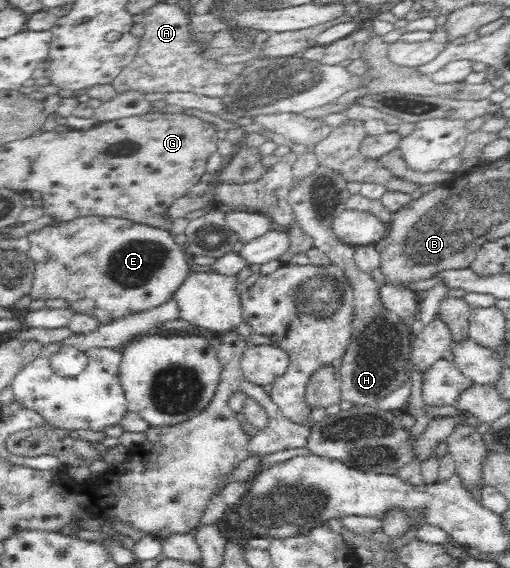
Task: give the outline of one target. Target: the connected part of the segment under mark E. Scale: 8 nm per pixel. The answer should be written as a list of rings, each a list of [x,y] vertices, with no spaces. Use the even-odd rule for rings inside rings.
[[[91,215],[87,217],[74,218],[69,222],[60,222],[58,226],[47,225],[35,232],[28,234],[30,240],[30,249],[28,256],[34,260],[36,264],[34,269],[34,279],[30,297],[33,300],[55,300],[55,298],[63,298],[69,304],[69,308],[75,313],[81,313],[89,316],[94,316],[101,323],[108,323],[118,320],[119,317],[125,317],[131,313],[142,313],[143,311],[154,309],[156,306],[162,305],[169,299],[173,298],[174,292],[179,288],[179,285],[188,277],[190,256],[184,252],[179,246],[181,240],[176,238],[166,230],[159,230],[159,227],[147,226],[133,222],[131,219],[115,218],[113,216]]]

